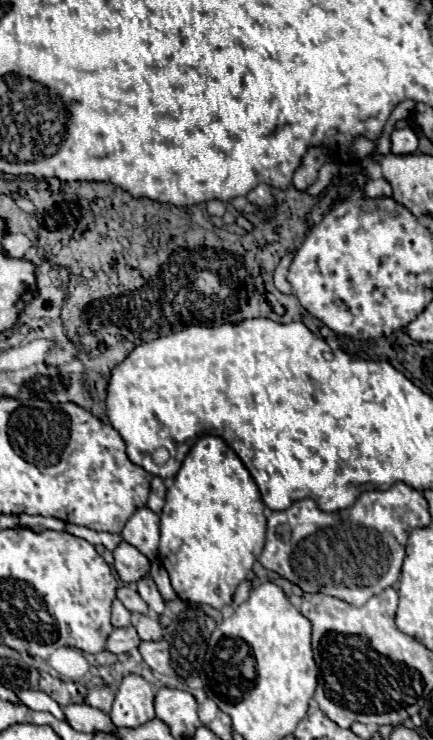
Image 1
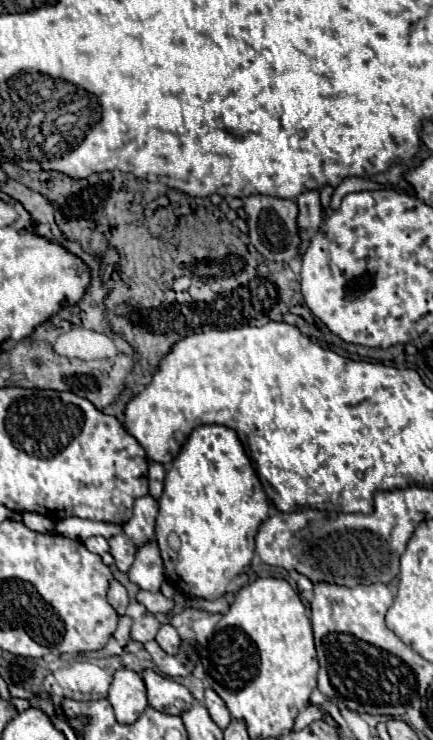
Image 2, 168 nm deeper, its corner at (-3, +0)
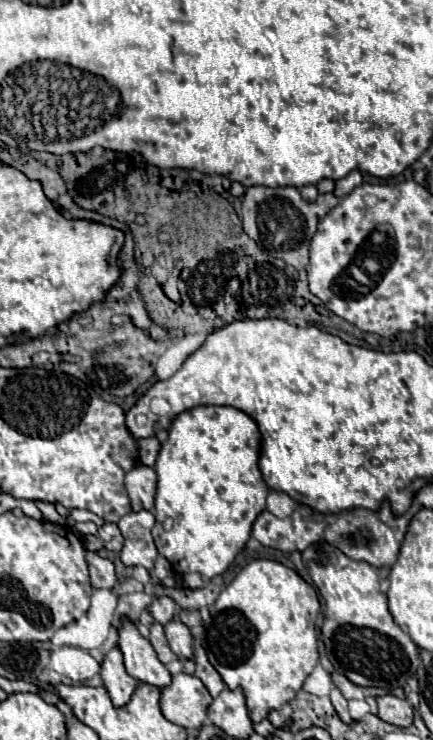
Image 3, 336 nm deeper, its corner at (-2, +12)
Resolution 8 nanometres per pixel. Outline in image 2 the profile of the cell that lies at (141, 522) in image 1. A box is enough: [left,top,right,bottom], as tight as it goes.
[123,494,159,546]

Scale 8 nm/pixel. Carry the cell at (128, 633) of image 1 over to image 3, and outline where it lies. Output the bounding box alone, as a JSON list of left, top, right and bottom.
[148,598,176,624]

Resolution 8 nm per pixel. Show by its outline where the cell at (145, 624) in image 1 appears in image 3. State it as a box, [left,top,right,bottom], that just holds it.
[164,620,192,660]

